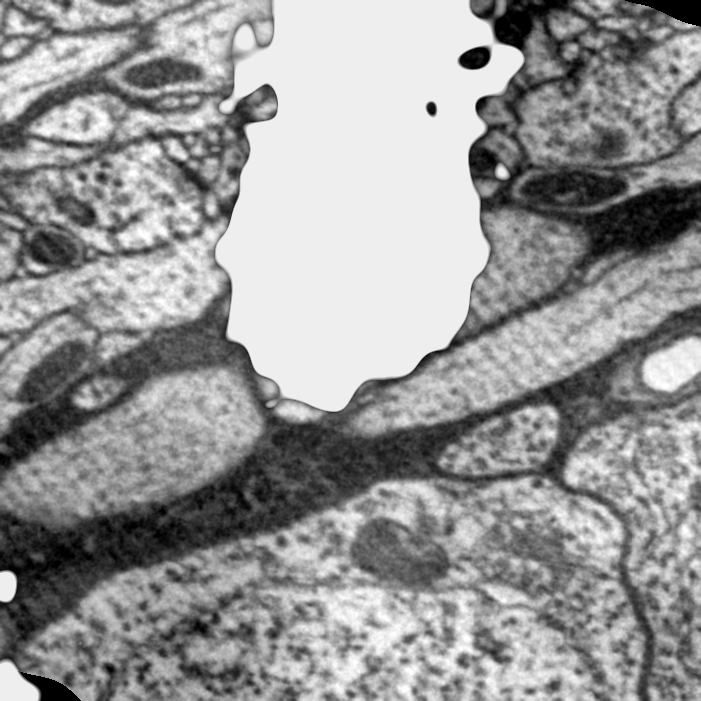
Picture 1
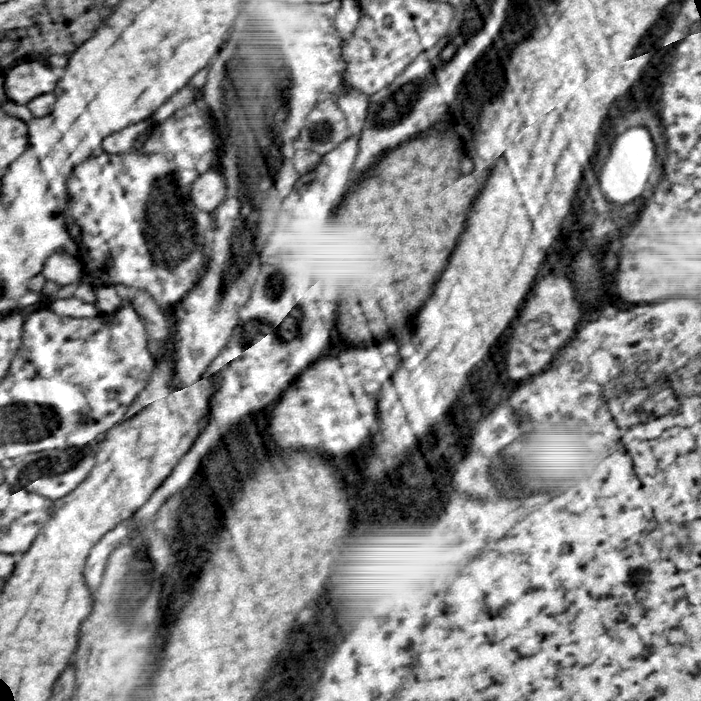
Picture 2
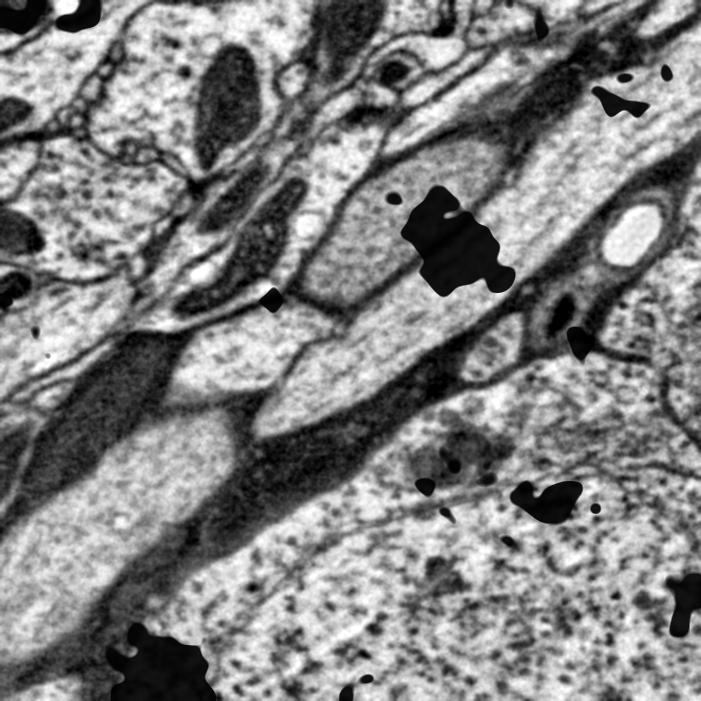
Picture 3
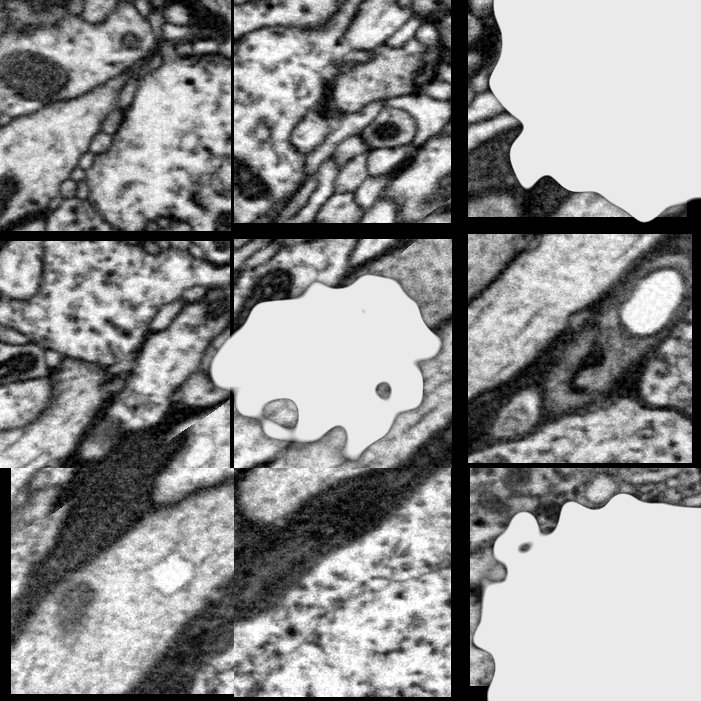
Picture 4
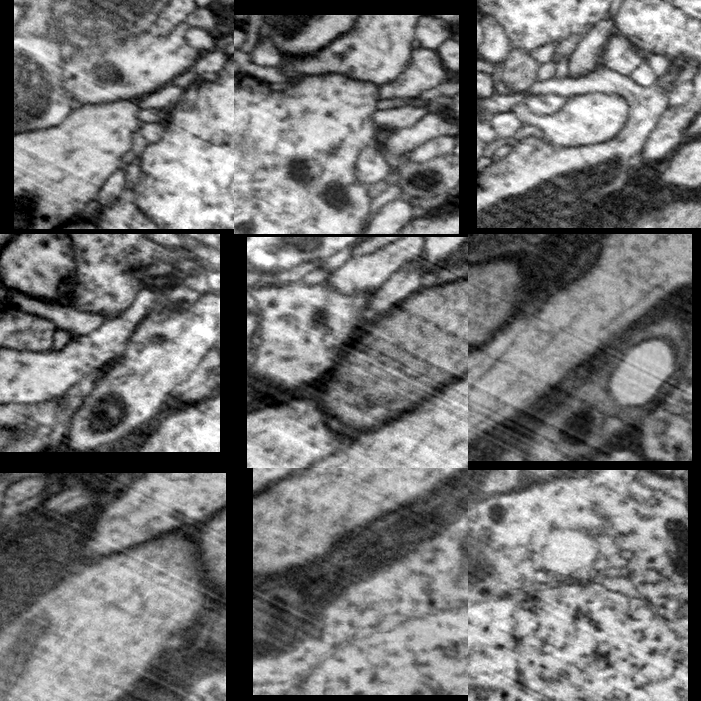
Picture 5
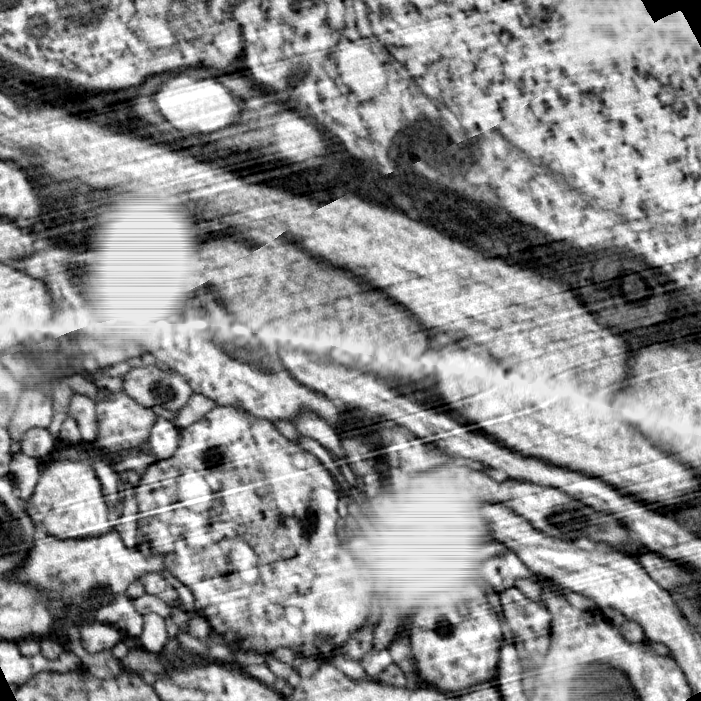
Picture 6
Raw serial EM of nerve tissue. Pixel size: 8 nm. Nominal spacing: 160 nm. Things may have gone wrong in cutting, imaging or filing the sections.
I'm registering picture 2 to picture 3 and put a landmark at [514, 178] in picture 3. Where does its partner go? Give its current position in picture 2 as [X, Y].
[499, 172]

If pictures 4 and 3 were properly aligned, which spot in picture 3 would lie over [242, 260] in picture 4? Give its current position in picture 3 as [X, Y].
[246, 184]

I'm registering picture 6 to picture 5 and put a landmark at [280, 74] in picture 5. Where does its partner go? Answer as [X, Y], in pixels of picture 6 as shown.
[141, 573]

